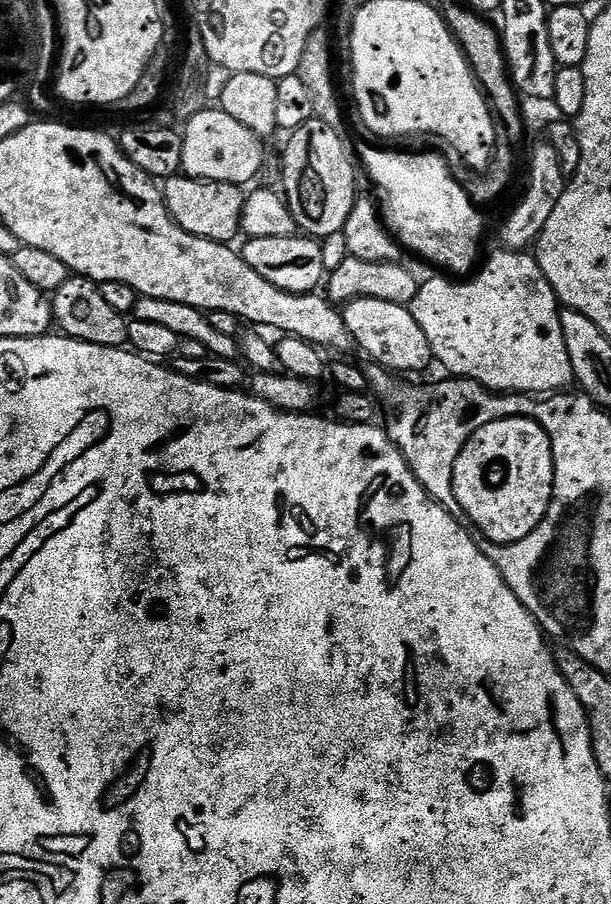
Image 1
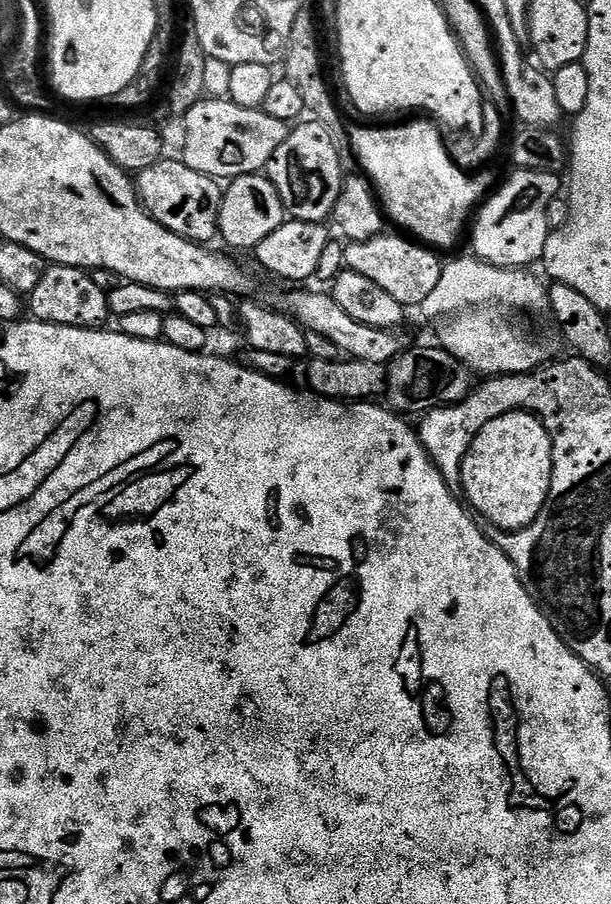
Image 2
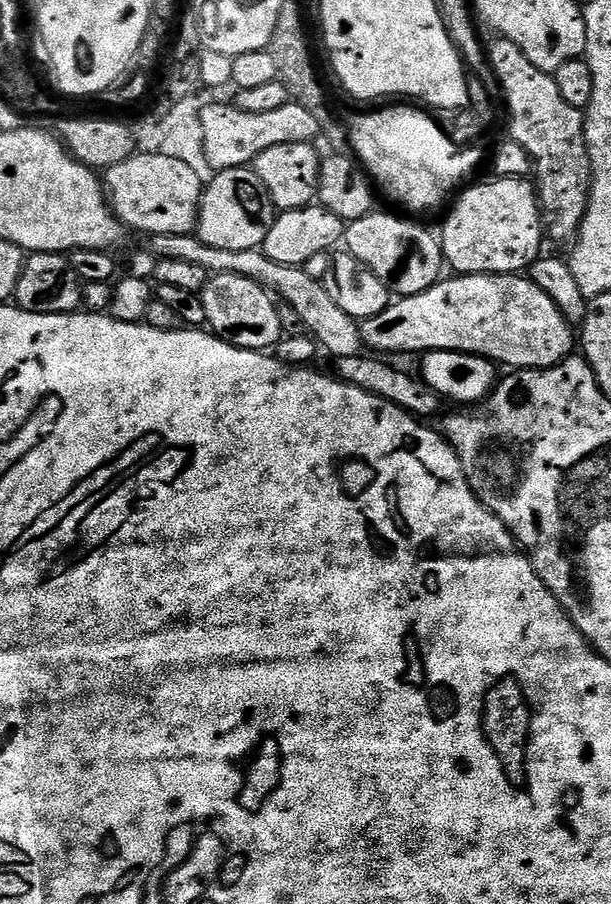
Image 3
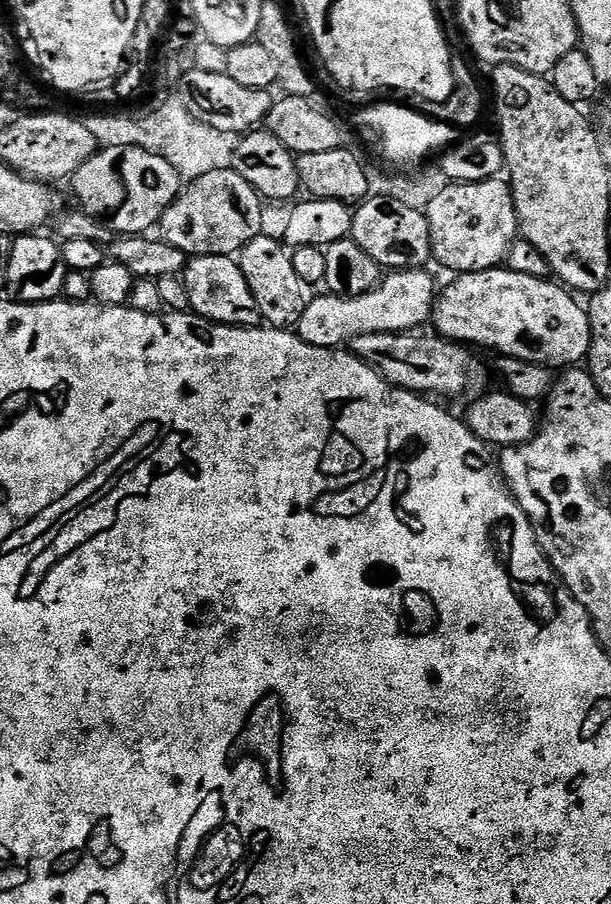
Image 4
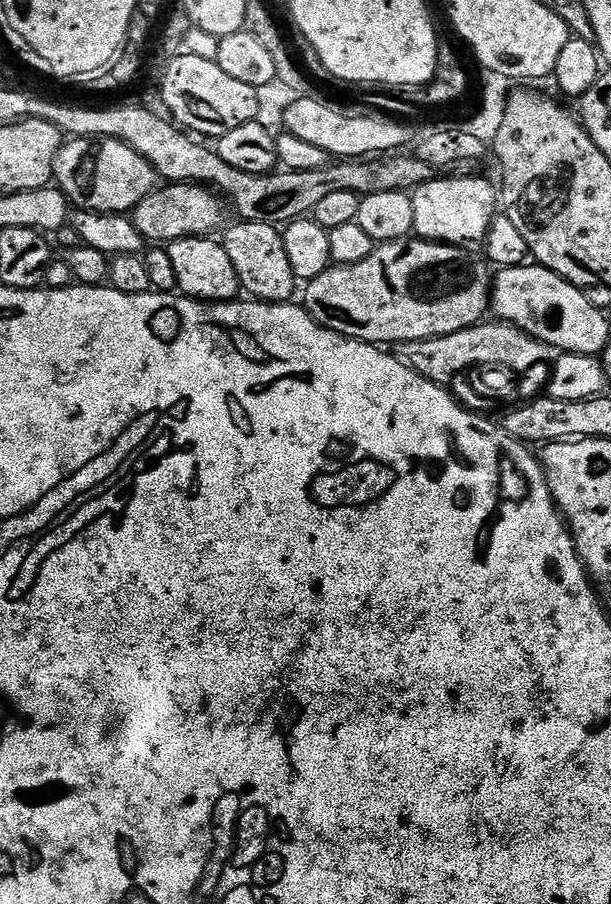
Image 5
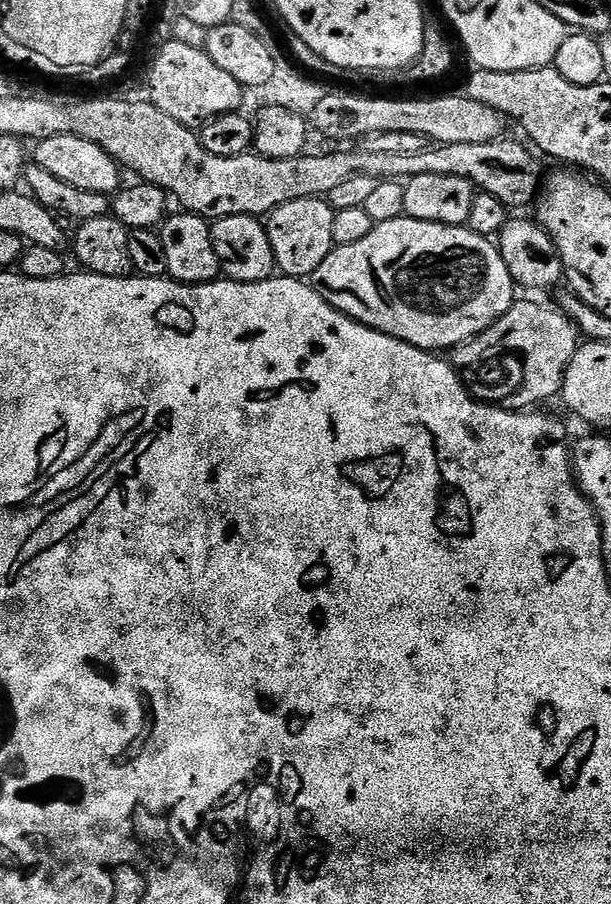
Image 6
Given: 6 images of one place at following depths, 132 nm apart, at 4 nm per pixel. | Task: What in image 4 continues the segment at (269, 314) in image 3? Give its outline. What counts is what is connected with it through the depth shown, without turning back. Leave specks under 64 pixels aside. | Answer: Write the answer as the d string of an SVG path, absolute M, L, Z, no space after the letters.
M232 256L191 257L182 279L186 294L190 294L190 309L197 316L205 316L216 324L228 324L231 328L261 327L258 302L254 302L254 294L250 294L250 286L246 286L246 278Z

